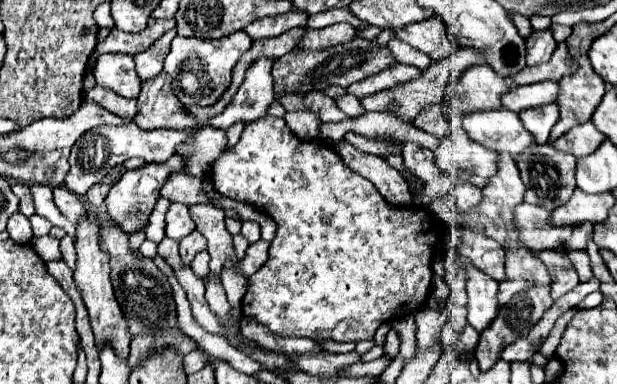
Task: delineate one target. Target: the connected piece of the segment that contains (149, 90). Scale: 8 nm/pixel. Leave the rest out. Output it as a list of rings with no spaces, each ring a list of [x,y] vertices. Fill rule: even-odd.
[[[160,72],[158,76],[142,82],[138,96],[138,114],[134,116],[134,122],[143,130],[186,130],[206,124],[188,116],[180,100],[176,100],[170,82],[172,78],[166,72]]]

